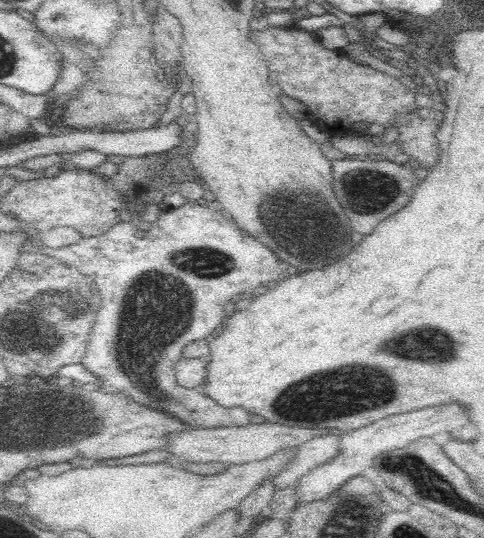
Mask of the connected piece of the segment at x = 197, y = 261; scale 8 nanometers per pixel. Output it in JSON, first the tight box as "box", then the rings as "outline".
{"box":[33,201,288,429],"outline":[[[188,201],[187,204],[178,208],[162,210],[159,218],[151,223],[149,230],[142,238],[138,238],[134,234],[136,231],[134,224],[121,221],[120,223],[116,223],[112,229],[102,235],[82,239],[82,241],[78,241],[78,243],[72,243],[72,245],[69,245],[68,247],[56,249],[56,251],[54,251],[54,249],[48,251],[46,247],[40,249],[40,247],[36,247],[38,243],[33,246],[39,253],[46,253],[46,255],[57,257],[58,259],[62,259],[64,263],[68,263],[68,265],[80,269],[80,273],[84,273],[84,275],[88,275],[90,279],[94,279],[94,285],[100,289],[102,303],[100,303],[100,309],[96,311],[98,317],[96,317],[94,329],[92,329],[92,333],[90,333],[88,349],[86,349],[86,355],[82,357],[81,363],[81,365],[84,366],[84,368],[86,368],[86,370],[88,370],[88,372],[90,372],[99,383],[101,383],[96,389],[100,389],[102,392],[110,392],[114,394],[120,393],[126,396],[126,398],[130,398],[130,402],[134,402],[134,404],[175,417],[177,421],[190,429],[246,427],[246,425],[252,423],[251,414],[244,411],[242,408],[220,407],[220,405],[216,404],[214,400],[206,397],[206,395],[202,393],[192,393],[192,389],[182,389],[182,387],[176,383],[174,372],[174,365],[180,361],[180,355],[182,355],[184,345],[186,345],[186,343],[191,343],[192,341],[200,340],[202,337],[206,337],[214,327],[220,325],[220,321],[222,321],[222,317],[224,317],[224,305],[226,305],[226,301],[232,299],[232,295],[238,295],[238,293],[250,293],[250,291],[254,291],[254,289],[260,287],[260,285],[266,285],[266,283],[270,283],[270,281],[276,281],[276,279],[280,279],[280,275],[288,269],[286,263],[282,263],[280,259],[276,259],[266,247],[262,247],[256,239],[248,237],[242,229],[238,229],[236,223],[230,223],[230,221],[232,220],[229,217],[222,215],[222,212],[219,213],[210,207],[197,204],[196,201]]]}

